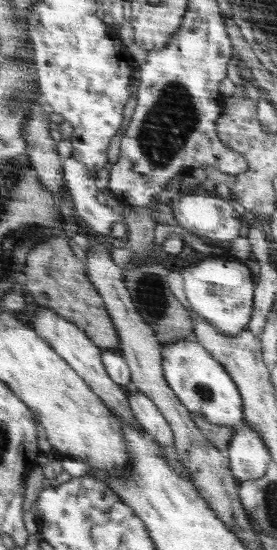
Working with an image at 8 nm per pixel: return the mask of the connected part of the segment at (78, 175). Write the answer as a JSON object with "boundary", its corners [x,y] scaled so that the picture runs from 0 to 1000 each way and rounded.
{"boundary":[[[260,287],[231,293],[235,331],[292,409],[336,427],[390,429],[415,402],[437,402],[430,380],[357,369],[354,344],[307,298]]]}

